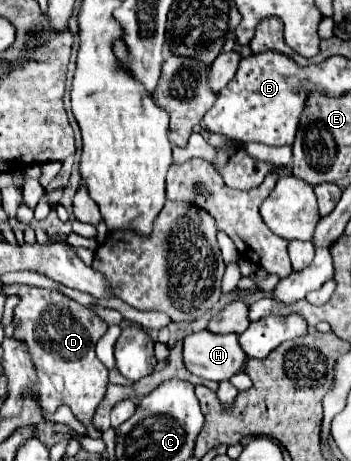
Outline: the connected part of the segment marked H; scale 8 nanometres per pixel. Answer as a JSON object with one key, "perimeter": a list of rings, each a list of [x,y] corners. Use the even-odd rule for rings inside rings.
{"perimeter":[[[199,331],[183,339],[183,363],[187,371],[201,379],[217,383],[231,379],[243,367],[245,357],[235,333],[215,335]]]}

